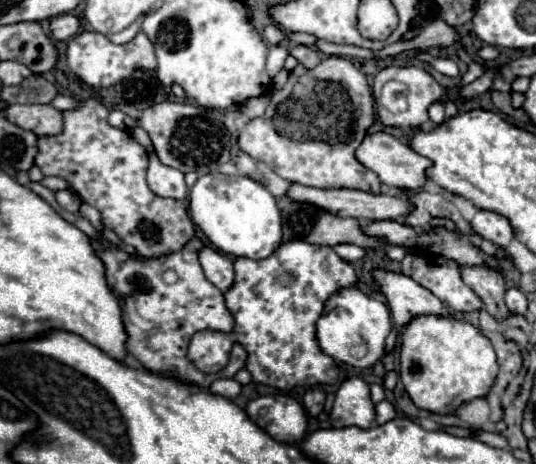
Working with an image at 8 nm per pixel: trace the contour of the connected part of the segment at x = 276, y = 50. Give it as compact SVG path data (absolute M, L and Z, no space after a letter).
M273 46L269 50L269 58L267 58L267 74L273 78L285 64L285 58L287 58L287 50L281 48L281 46Z

